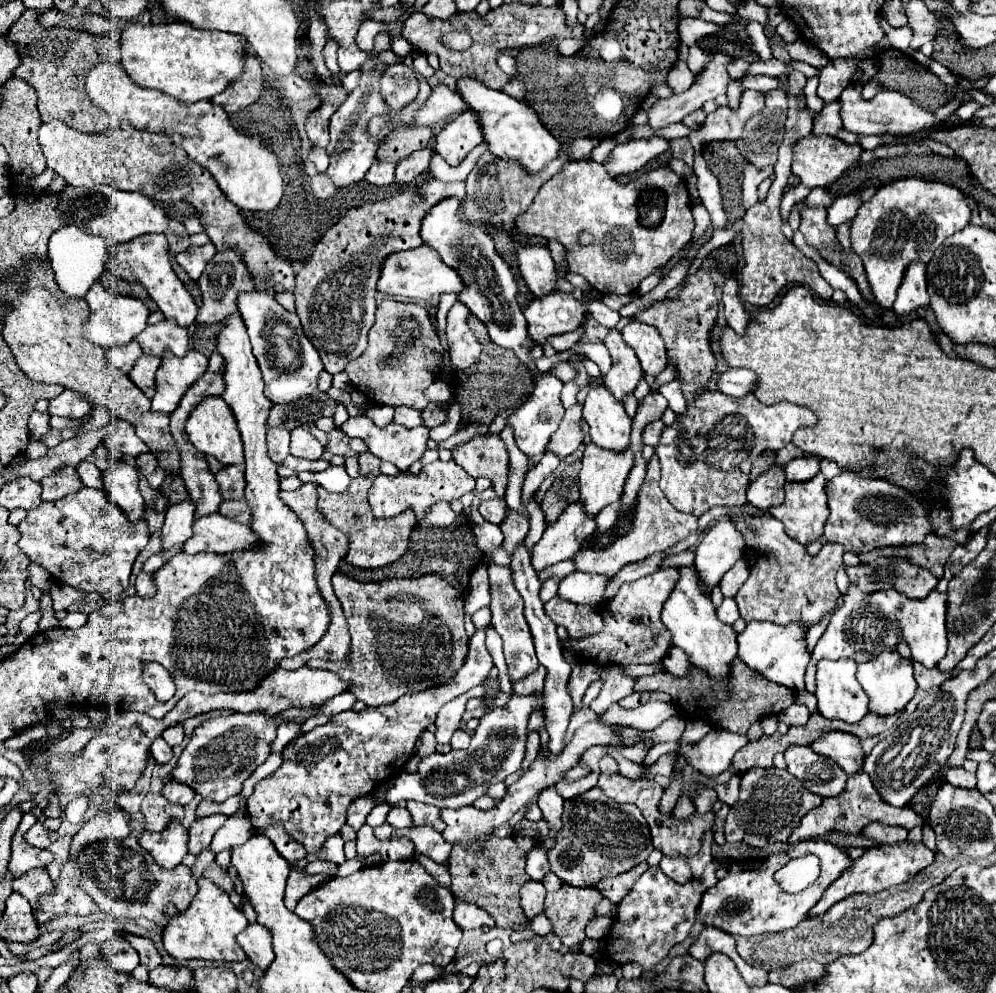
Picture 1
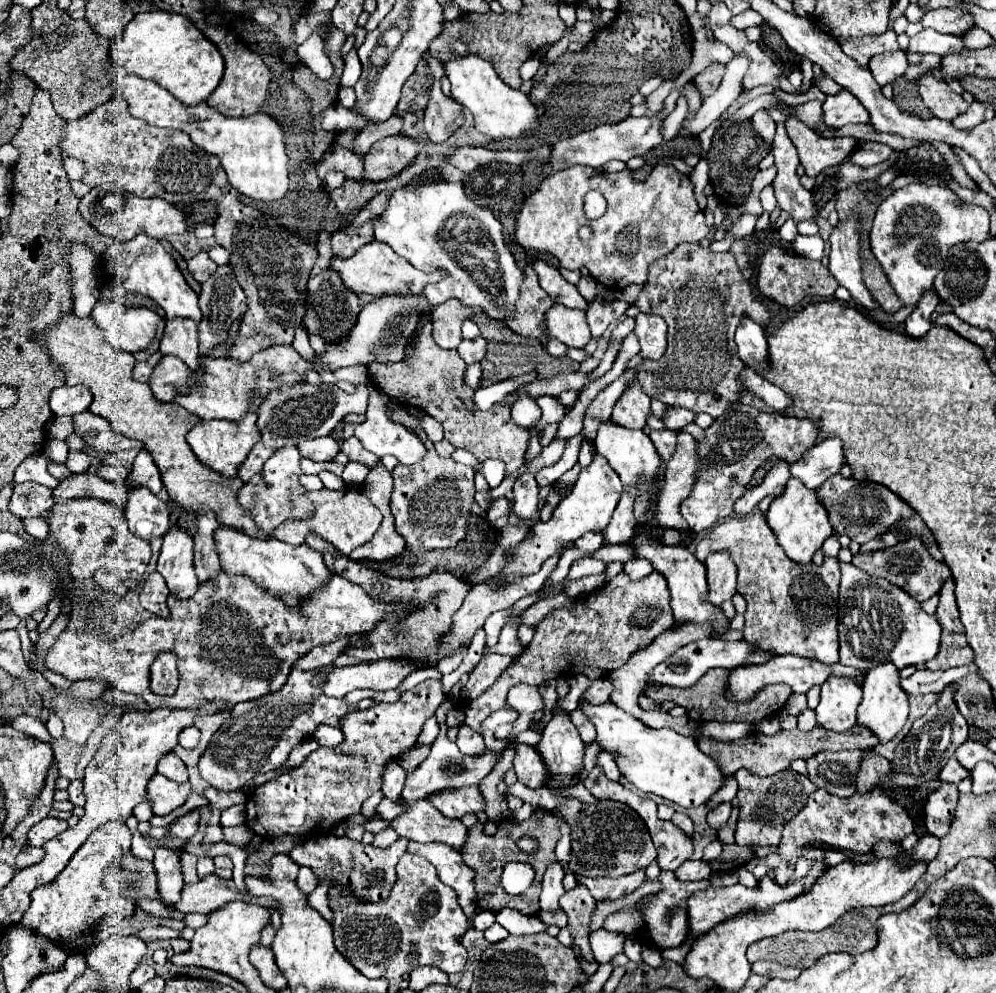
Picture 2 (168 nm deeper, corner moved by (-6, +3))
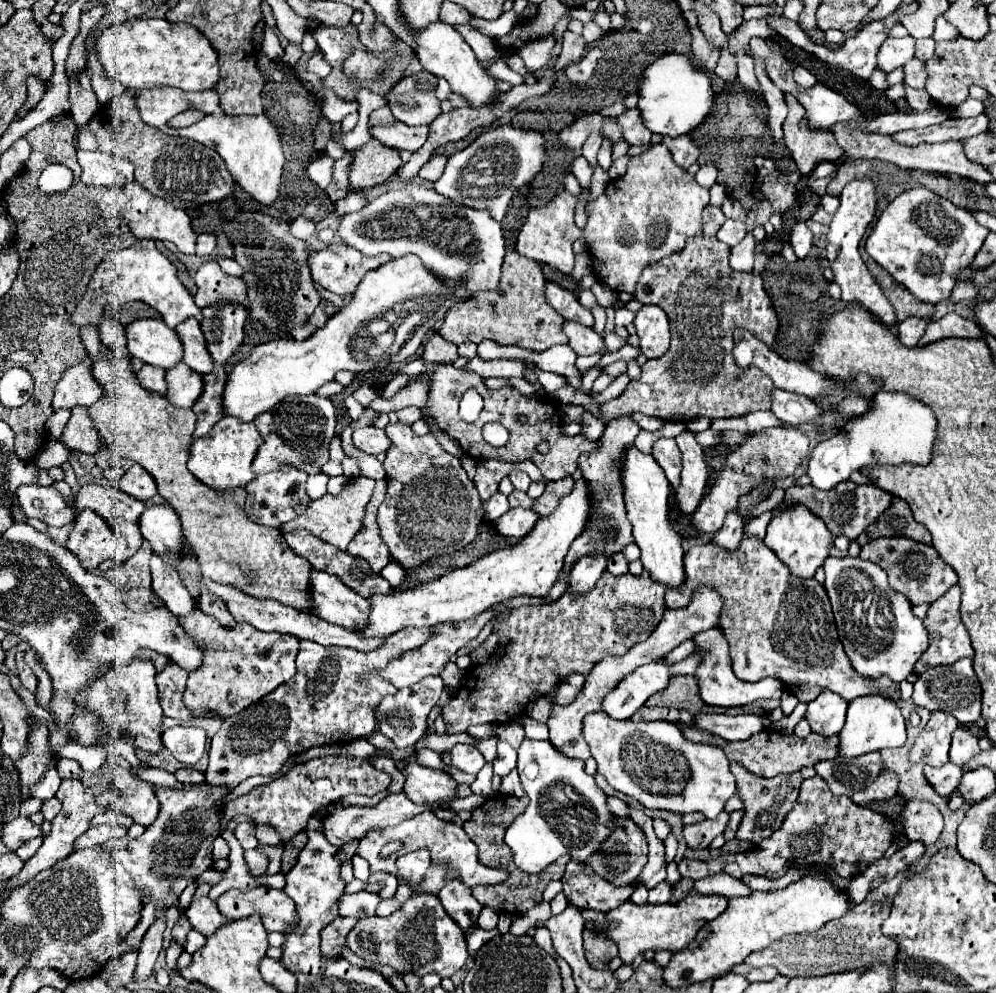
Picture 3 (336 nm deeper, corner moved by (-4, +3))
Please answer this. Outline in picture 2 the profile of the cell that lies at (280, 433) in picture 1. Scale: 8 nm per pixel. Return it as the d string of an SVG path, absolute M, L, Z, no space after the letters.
M285 445L283 449L277 449L265 461L261 473L247 481L237 493L239 505L253 517L255 525L259 525L259 529L263 529L263 533L267 535L271 535L275 527L289 517L309 517L313 513L311 501L305 497L305 489L299 485L299 459L301 455L295 445Z

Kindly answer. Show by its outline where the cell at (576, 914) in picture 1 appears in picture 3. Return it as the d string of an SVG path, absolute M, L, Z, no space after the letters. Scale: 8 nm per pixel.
M585 923L585 933L583 933L583 943L585 943L585 959L593 969L607 969L609 961L617 957L617 945L607 941L605 937L595 937L593 931L589 929L589 923Z

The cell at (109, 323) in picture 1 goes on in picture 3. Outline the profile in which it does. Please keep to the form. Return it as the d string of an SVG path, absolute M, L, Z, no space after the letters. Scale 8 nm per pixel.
M139 319L127 327L127 349L131 357L141 359L147 365L155 365L161 369L173 369L183 359L181 341L177 337L177 331L169 329L161 319Z

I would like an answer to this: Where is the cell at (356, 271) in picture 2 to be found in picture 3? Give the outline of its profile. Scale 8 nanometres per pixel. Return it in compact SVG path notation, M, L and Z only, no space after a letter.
M329 245L309 255L309 269L313 281L323 289L337 295L349 295L357 289L367 271L373 271L387 261L391 261L389 255L365 257L353 247Z

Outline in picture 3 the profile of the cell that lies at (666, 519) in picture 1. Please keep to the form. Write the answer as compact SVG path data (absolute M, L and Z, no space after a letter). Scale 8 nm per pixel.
M683 431L677 439L677 445L683 455L681 485L675 491L675 499L683 513L693 513L703 497L707 485L707 461L705 447L697 443L691 431Z

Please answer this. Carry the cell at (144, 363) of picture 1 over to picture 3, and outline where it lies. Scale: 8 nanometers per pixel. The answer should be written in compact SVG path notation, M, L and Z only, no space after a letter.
M179 363L175 369L169 369L165 381L169 387L167 399L175 407L183 409L191 409L203 389L203 375L193 373L193 369L189 369L185 363Z

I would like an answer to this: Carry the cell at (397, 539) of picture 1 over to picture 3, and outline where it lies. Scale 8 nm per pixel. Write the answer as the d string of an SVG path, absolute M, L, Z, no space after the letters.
M385 479L377 481L373 497L365 511L361 533L357 533L357 537L353 537L353 541L347 547L347 553L365 559L371 565L373 573L379 573L389 563L389 549L381 541L379 527L377 527L377 509L385 499L385 489L387 489L387 481Z

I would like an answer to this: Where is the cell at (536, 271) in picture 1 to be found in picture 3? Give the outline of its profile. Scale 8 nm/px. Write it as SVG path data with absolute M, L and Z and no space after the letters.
M547 283L547 301L565 321L577 321L581 325L593 327L591 311L585 309L571 291L565 291L553 283Z

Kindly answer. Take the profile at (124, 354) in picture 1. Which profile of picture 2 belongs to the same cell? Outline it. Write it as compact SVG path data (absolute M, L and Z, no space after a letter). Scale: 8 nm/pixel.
M153 353L147 361L135 361L135 367L133 367L133 379L135 381L147 381L149 375L151 375L151 369L159 363L161 359L161 353Z

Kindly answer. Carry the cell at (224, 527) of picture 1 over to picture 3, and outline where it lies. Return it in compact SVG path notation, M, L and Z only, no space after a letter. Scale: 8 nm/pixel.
M323 571L311 575L313 613L333 625L357 631L369 625L369 601L353 593L343 581Z

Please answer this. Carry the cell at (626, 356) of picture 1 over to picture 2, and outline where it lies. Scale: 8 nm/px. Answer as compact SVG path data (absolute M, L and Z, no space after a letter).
M631 381L631 385L627 385L627 393L623 393L623 397L619 397L619 401L615 403L611 419L625 427L643 429L645 417L649 413L649 401L651 399L647 397L647 393L643 393L639 381Z

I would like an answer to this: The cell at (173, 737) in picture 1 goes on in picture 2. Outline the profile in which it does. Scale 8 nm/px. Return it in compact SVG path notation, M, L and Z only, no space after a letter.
M187 727L187 729L183 729L181 733L179 733L179 745L181 747L185 747L185 749L193 749L195 745L197 745L197 741L199 741L199 729L197 727Z

